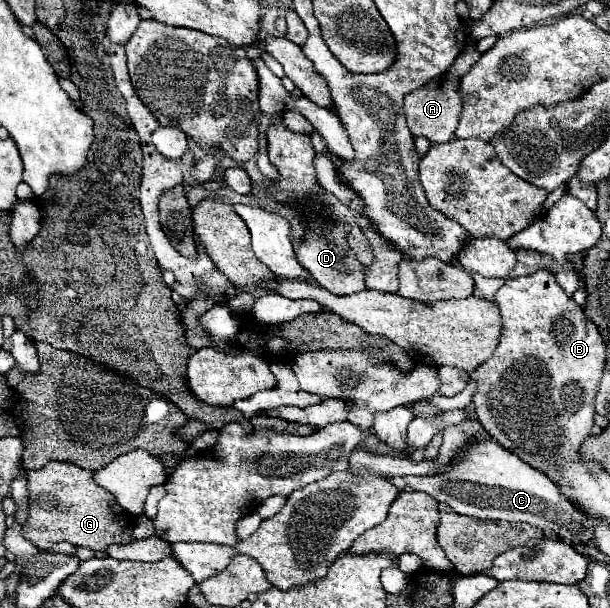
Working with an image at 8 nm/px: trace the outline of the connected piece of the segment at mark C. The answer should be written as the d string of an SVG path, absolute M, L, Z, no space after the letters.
M494 440L476 442L466 452L460 452L450 470L444 474L420 476L416 490L434 496L438 502L450 504L458 514L482 520L528 522L532 526L540 526L540 530L552 530L560 536L560 540L572 546L592 542L594 520L574 508L574 504L562 496L550 478L528 466L516 454L498 446Z

